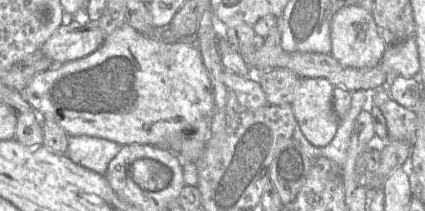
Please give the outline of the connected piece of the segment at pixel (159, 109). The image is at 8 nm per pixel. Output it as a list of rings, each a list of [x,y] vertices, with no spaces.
[[[127,22],[115,29],[106,37],[103,44],[92,54],[61,65],[53,65],[50,69],[35,75],[25,87],[19,91],[25,100],[39,115],[53,119],[68,136],[90,136],[110,140],[121,146],[130,144],[150,144],[155,147],[167,148],[186,162],[196,163],[201,157],[206,143],[211,138],[211,126],[214,113],[214,95],[208,72],[204,66],[201,52],[195,43],[165,43],[153,36],[144,36]]]

